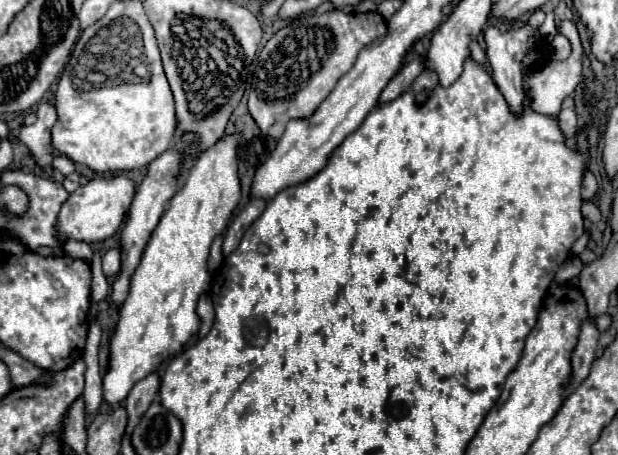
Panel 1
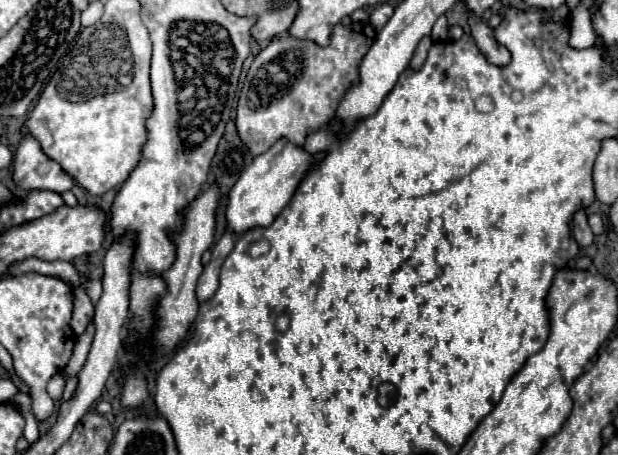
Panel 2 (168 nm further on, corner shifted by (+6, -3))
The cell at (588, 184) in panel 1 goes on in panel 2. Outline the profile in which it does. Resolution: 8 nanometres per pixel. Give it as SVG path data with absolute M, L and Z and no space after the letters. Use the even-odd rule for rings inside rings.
M577 210L577 214L573 216L573 236L581 248L591 246L591 242L593 242L593 232L587 224L585 210Z

